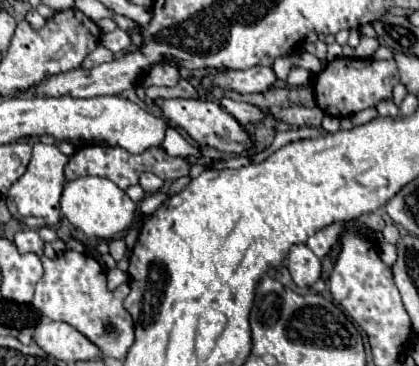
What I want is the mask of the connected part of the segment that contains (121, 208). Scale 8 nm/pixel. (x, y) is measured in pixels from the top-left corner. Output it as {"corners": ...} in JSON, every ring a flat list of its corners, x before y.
{"corners":[[80,177,68,181,62,191,60,207,64,217,76,229,82,229,88,237,100,237,100,239,112,239,114,235,130,227,136,213,136,203,126,195,126,191,122,191,112,181,102,177]]}

